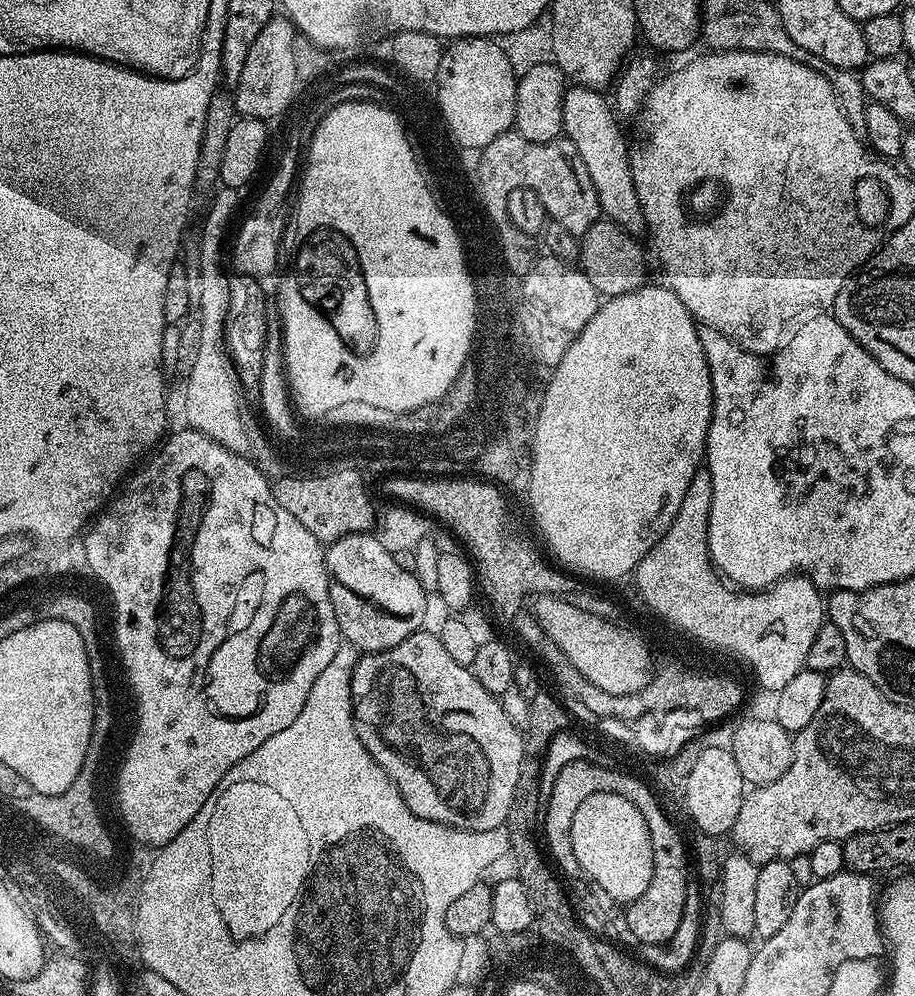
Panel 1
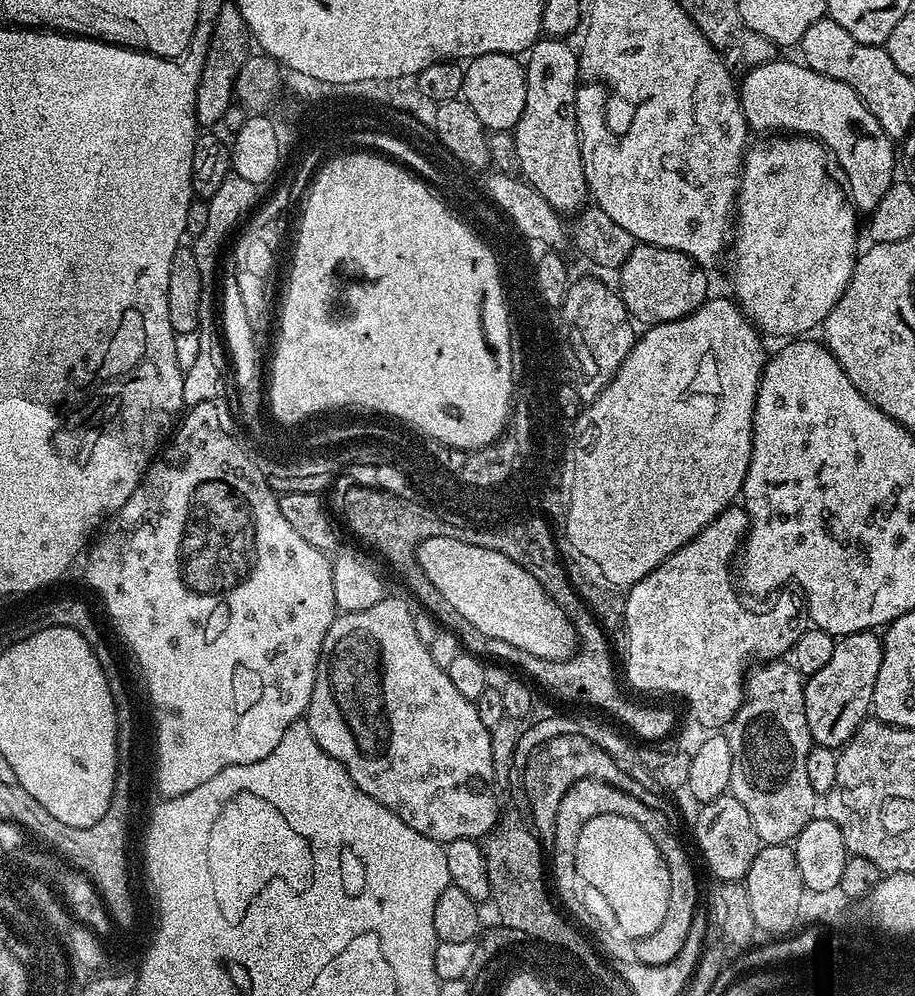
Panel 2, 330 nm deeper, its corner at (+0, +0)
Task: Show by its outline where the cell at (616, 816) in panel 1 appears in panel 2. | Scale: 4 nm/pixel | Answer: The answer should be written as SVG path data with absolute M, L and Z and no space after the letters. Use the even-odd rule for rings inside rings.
M609 812L590 818L578 834L576 866L589 889L608 903L611 919L630 938L649 936L662 926L666 902L670 902L670 874L658 846L638 822Z

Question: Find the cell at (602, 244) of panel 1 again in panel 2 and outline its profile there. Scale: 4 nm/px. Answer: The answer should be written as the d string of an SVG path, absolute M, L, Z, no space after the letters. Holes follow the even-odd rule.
M637 243L624 265L618 269L618 293L633 321L644 326L686 318L709 299L708 276L703 267L678 250Z

